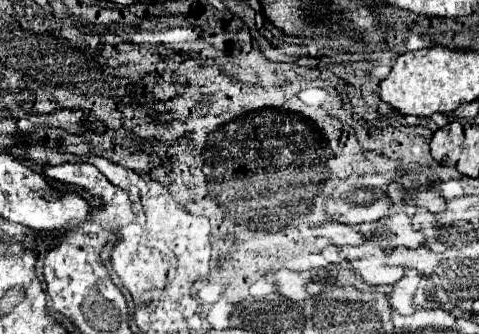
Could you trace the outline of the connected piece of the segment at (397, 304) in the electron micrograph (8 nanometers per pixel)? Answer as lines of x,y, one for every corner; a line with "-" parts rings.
408,269
404,273
404,277
394,285
394,289
390,291
388,299
390,299
390,307
400,313
400,315
410,315
412,309
412,293
418,287
420,275
414,269

